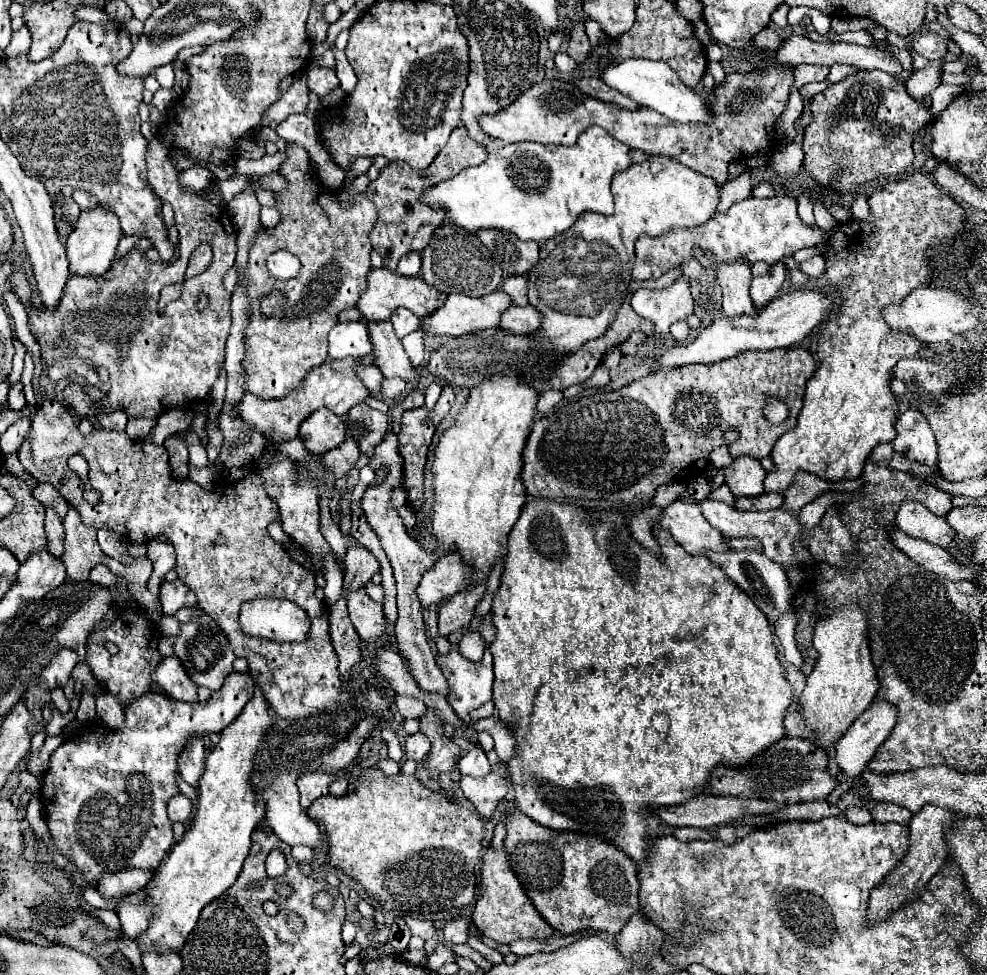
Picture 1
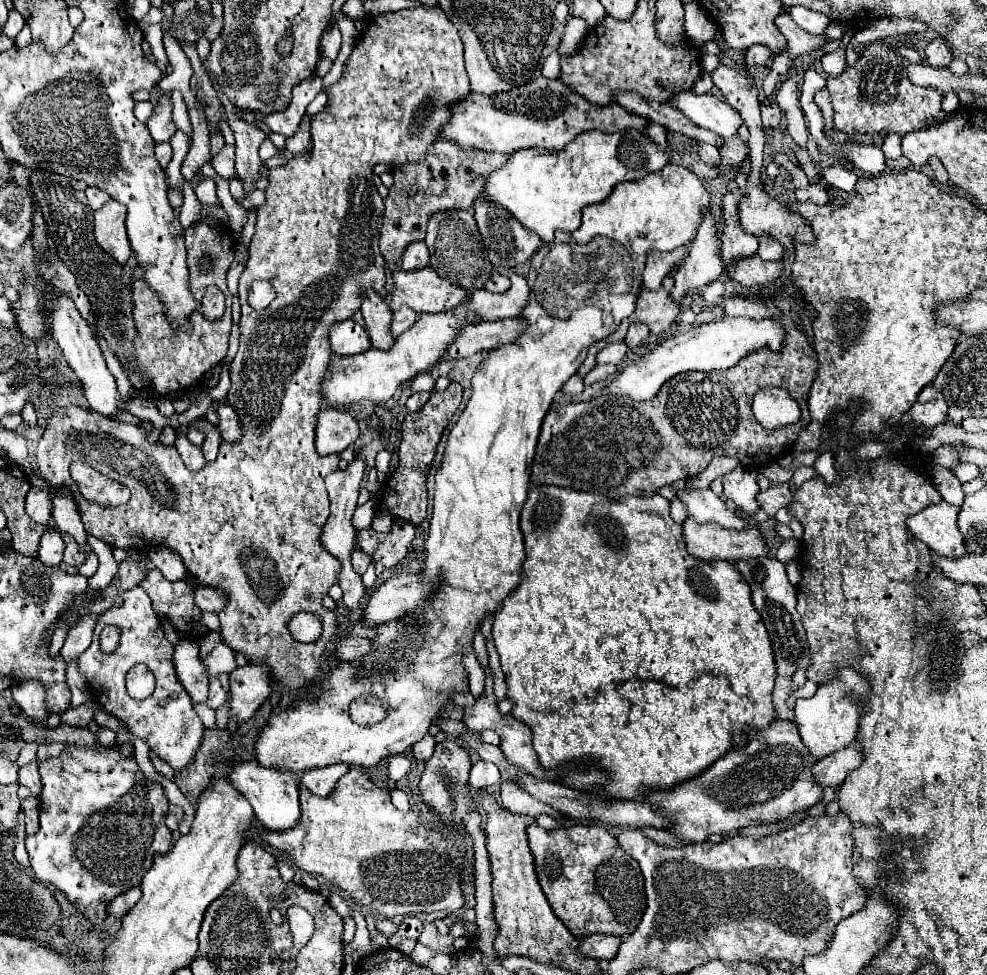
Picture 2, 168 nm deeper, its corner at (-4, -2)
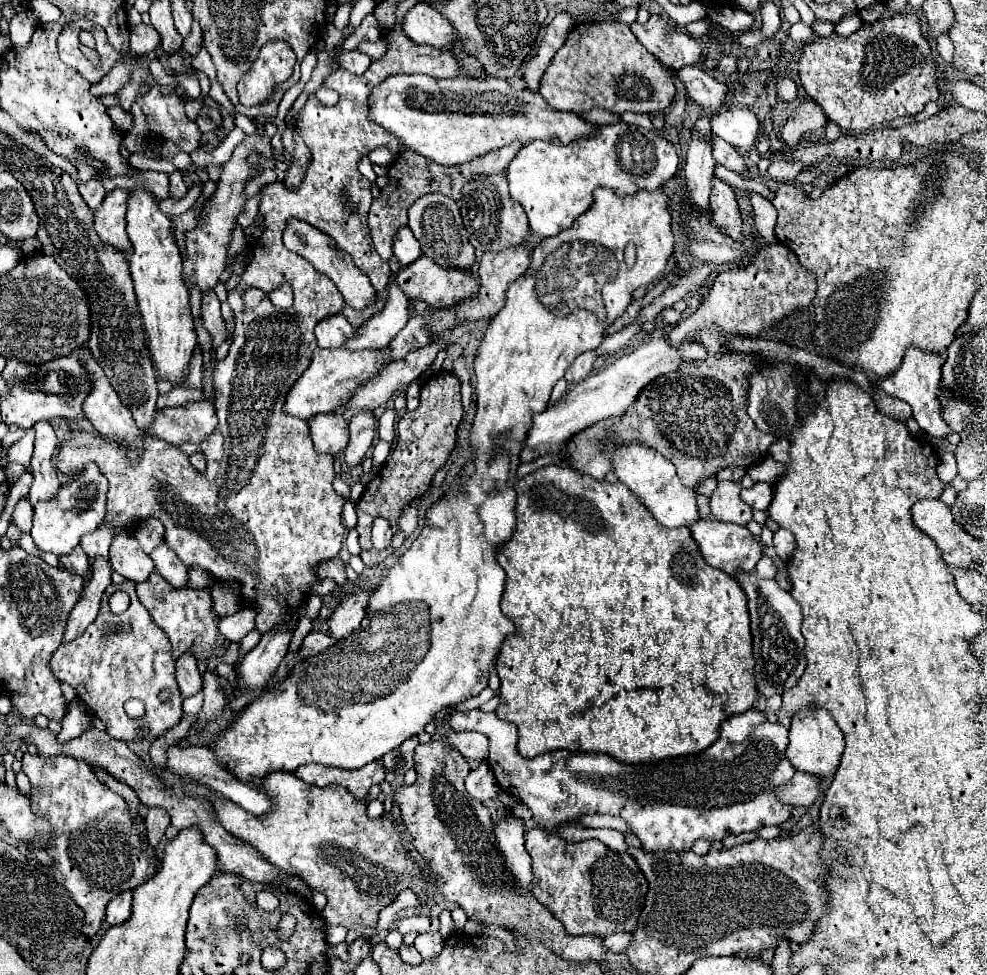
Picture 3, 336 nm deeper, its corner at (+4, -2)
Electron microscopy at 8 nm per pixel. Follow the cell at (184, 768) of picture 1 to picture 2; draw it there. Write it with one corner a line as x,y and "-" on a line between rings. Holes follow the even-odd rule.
136,586
124,592
122,598
124,598
122,606
114,606
108,612
104,612
104,616
98,618
92,644
78,660
80,672
86,676
90,690
92,692
96,690
96,696
98,696
96,700
108,714
122,720
134,736
146,740
152,752
158,754
164,762
168,762
174,770
186,770
194,762
194,756
202,744
202,734
204,734
202,720
194,712
188,692
176,678
176,672
172,666
174,646
166,640
162,632
162,624
152,610
152,602
148,594
140,586
-
104,626
120,628
120,644
110,654
102,652
100,648
100,632
-
138,662
144,662
156,678
156,690
146,700
134,700
126,692
126,672
-
172,692
176,692
178,696
176,700
170,700

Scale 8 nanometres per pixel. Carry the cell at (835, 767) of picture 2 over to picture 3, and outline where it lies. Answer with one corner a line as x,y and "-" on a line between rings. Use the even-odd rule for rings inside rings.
796,772
792,780
774,788
774,796
788,806
812,806
814,800
820,796
820,782
812,780
812,776
804,776
804,772

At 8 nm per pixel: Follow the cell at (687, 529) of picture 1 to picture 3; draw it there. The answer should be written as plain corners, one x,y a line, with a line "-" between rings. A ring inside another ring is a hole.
700,520
692,526
692,536
698,542
704,560
710,566
714,566
730,576
734,576
738,570
752,572
756,562
762,558
762,548
760,548
758,540
750,534
748,528
738,526
738,524
724,524
718,520

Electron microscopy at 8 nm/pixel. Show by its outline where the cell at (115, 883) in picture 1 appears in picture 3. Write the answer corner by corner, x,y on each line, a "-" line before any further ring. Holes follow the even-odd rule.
132,890
122,892
110,900
110,904
106,908
106,922
110,926
122,924
130,918
130,914
132,914

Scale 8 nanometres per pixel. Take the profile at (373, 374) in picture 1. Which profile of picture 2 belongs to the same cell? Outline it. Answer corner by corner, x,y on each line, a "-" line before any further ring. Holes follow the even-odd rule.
466,302
458,304
448,312
422,314
412,328
408,328
400,338
396,338
396,344
388,352
370,348
368,352
356,356
332,356
322,380
320,394
330,406
358,404
362,400
370,400
374,404
388,402
400,384
414,378
414,374
432,368
446,354
446,348
456,340
456,336
460,336
460,332
468,324
476,322
478,314
468,308

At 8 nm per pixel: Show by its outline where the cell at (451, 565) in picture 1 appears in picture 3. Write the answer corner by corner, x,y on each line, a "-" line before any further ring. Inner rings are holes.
356,592
352,596
348,596
346,600
342,600
334,612
328,618
328,626
330,626
330,636
332,638
344,638
348,636
352,630
360,628
362,618
366,616
366,602
368,602
370,592

